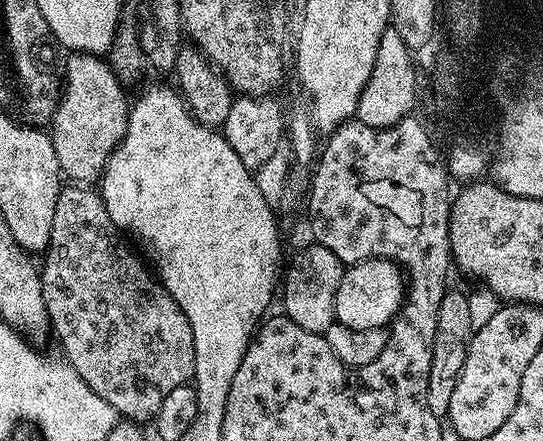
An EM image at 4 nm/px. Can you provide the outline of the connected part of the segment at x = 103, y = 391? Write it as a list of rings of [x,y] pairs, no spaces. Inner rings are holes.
[[[85,185],[62,186],[59,201],[55,205],[55,221],[51,221],[51,241],[43,252],[45,267],[43,263],[40,268],[43,305],[49,314],[49,326],[52,334],[54,336],[57,334],[57,339],[61,342],[62,349],[65,350],[63,355],[69,366],[75,369],[75,373],[79,373],[79,377],[92,391],[99,393],[99,397],[103,397],[103,401],[107,401],[107,405],[111,405],[117,411],[118,416],[145,425],[148,424],[148,419],[149,422],[156,420],[159,405],[163,405],[163,401],[166,399],[167,393],[171,393],[171,389],[184,387],[192,380],[195,369],[195,341],[191,333],[191,325],[187,321],[183,309],[179,309],[179,305],[175,305],[171,293],[167,293],[161,280],[147,266],[146,260],[140,254],[132,255],[128,245],[121,239],[124,239],[122,232],[118,231],[117,226],[111,221],[105,208],[105,202],[101,200],[101,196],[96,190]]]

